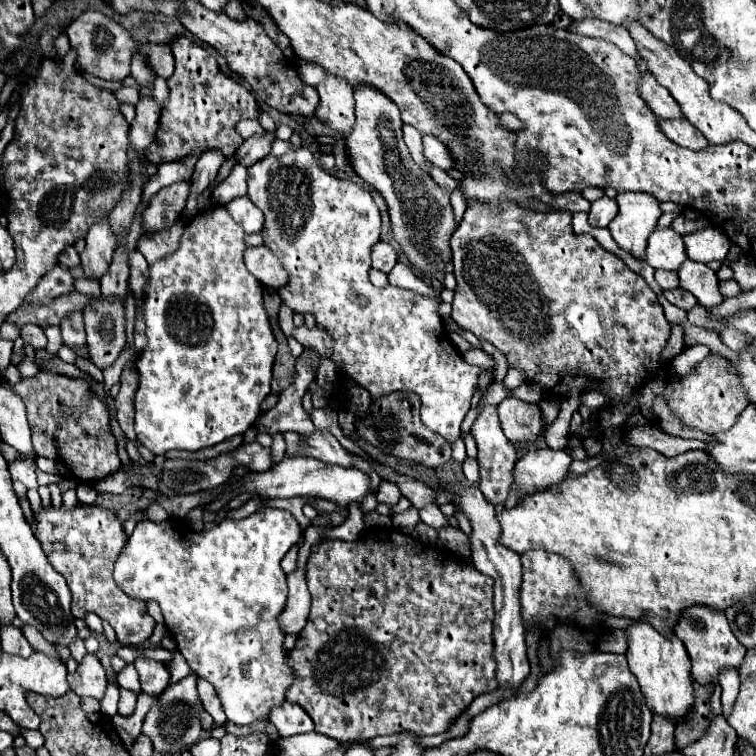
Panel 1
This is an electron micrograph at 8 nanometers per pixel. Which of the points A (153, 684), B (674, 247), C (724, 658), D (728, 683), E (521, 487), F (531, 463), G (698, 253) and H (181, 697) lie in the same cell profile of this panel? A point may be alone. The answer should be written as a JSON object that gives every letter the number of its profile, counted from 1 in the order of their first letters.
{"A":1,"B":2,"C":3,"D":4,"E":5,"F":5,"G":6,"H":7}

